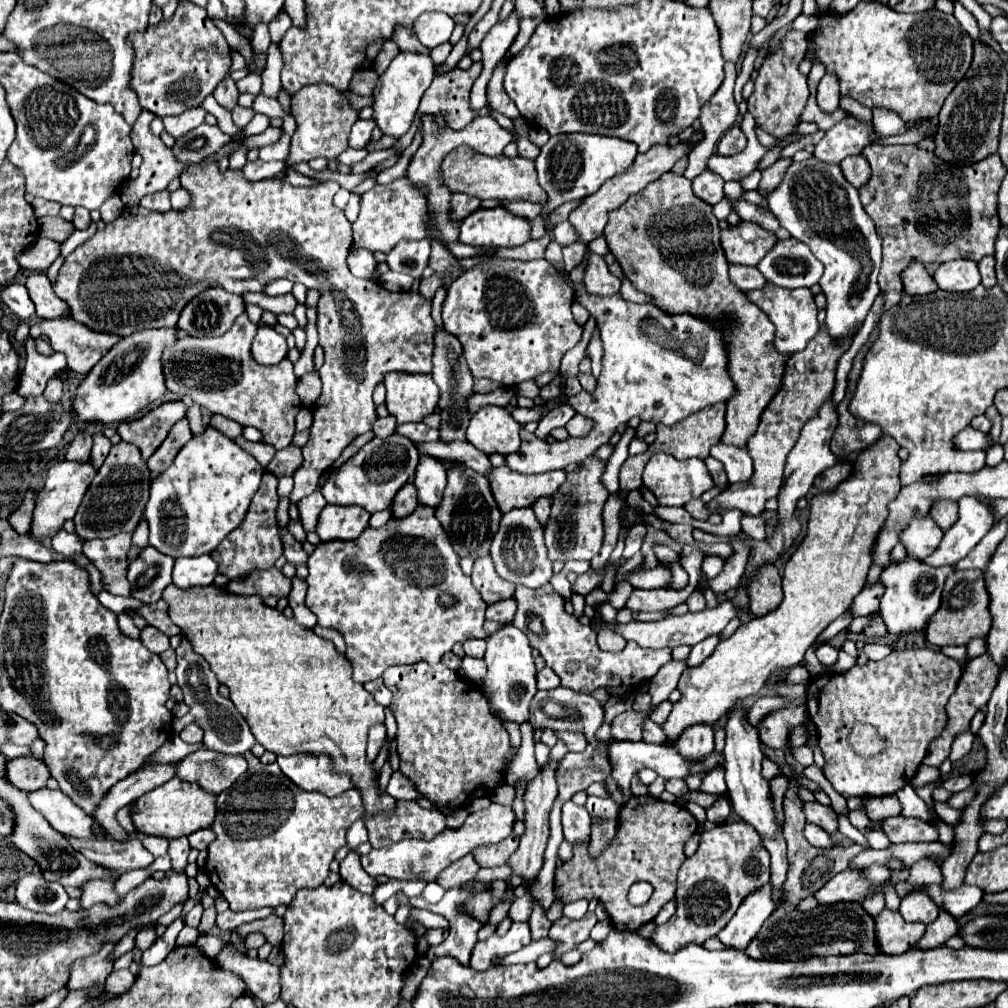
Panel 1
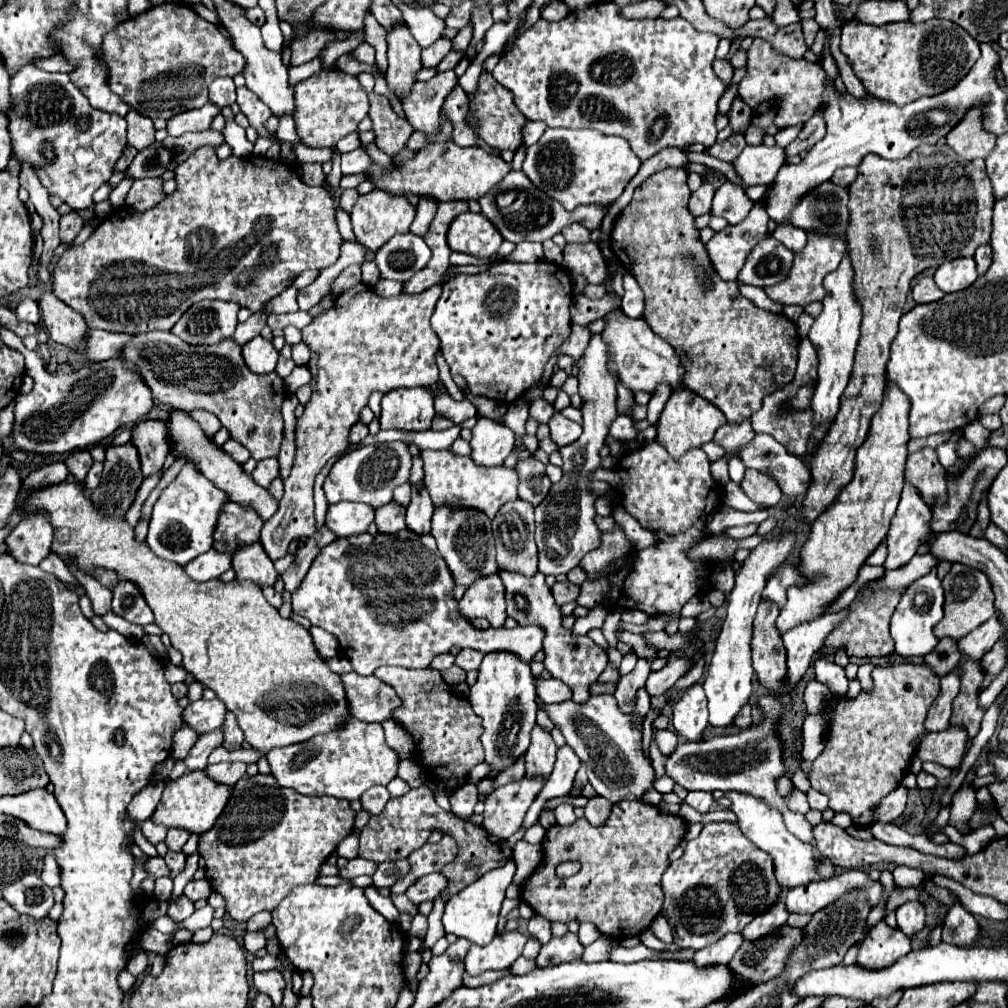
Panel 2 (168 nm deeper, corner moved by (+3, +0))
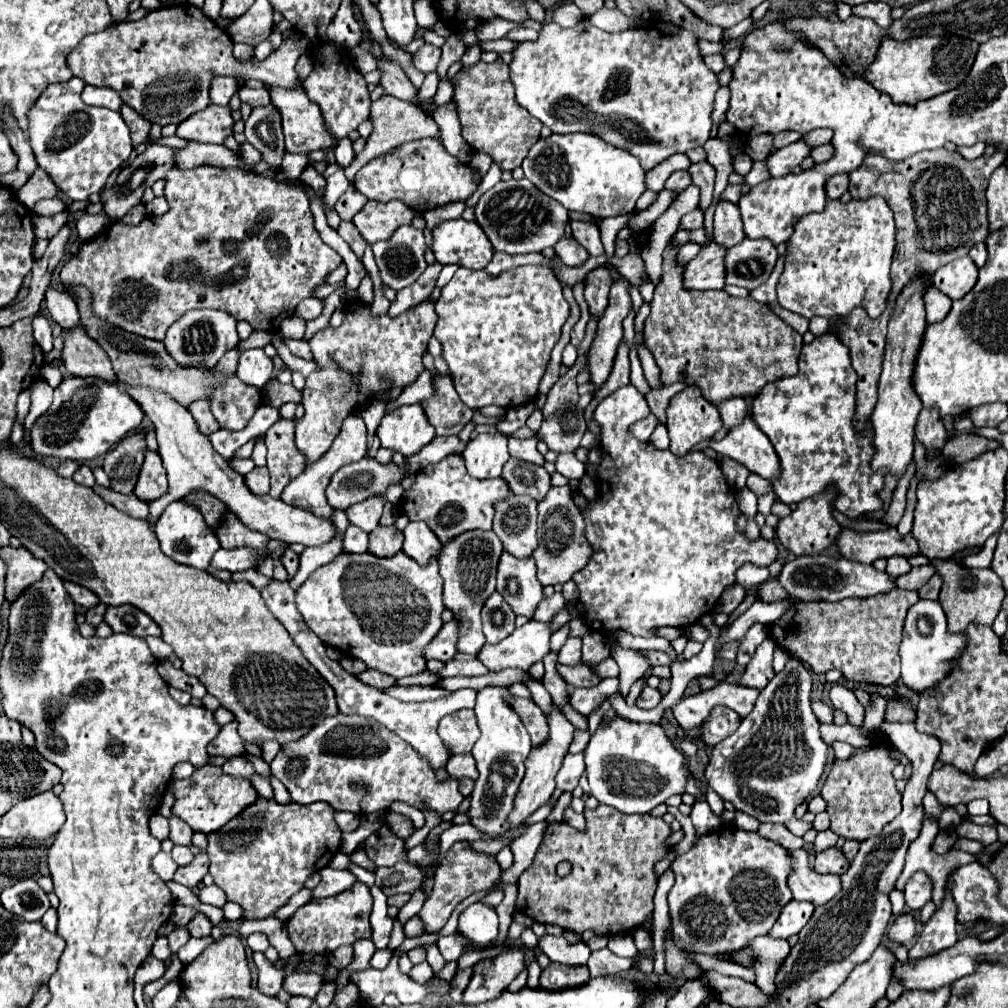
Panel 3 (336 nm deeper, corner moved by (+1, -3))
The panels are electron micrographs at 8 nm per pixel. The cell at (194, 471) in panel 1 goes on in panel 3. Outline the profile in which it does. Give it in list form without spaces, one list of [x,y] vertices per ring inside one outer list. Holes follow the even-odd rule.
[[[184,498],[166,506],[166,510],[162,512],[162,516],[158,518],[158,522],[154,526],[154,532],[160,540],[160,548],[164,550],[166,556],[170,556],[178,564],[186,564],[186,566],[200,568],[200,570],[208,568],[210,558],[220,548],[220,542],[218,542],[216,534],[212,532],[212,528],[208,528],[204,524],[202,512],[194,504],[188,504]]]

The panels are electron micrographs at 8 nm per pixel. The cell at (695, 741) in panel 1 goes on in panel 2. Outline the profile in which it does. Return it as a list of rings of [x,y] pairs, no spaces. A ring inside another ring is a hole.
[[[700,683],[688,687],[684,693],[678,695],[672,713],[672,725],[684,739],[700,741],[700,735],[708,725],[706,695]]]

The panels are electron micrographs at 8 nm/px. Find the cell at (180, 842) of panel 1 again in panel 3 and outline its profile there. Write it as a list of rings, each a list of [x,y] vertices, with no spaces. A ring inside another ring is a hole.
[[[170,816],[170,840],[176,846],[190,846],[192,844],[194,830],[188,828],[188,824],[176,816]]]

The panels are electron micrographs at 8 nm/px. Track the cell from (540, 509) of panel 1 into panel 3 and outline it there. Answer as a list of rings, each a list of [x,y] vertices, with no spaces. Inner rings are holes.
[[[510,458],[502,470],[502,478],[508,482],[512,494],[526,494],[538,502],[552,488],[550,474],[546,472],[546,468],[524,460]]]

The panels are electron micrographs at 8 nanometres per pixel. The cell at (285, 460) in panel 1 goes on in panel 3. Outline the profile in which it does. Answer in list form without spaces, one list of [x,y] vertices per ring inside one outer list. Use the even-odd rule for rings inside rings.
[[[256,466],[252,472],[248,472],[246,476],[246,484],[254,494],[266,494],[270,490],[270,472],[266,466]]]

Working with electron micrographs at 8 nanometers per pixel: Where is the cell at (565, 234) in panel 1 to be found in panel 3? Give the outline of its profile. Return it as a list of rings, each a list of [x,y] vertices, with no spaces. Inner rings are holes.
[[[570,222],[570,226],[572,226],[572,236],[588,250],[590,256],[596,258],[596,256],[604,254],[598,226],[588,224],[588,222]]]

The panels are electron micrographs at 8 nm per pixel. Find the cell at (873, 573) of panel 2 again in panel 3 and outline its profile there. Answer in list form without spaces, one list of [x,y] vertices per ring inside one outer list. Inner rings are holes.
[[[926,564],[926,566],[914,566],[908,574],[896,578],[896,584],[900,588],[906,588],[906,590],[920,590],[928,582],[928,578],[932,574],[934,574],[934,568],[930,564]]]

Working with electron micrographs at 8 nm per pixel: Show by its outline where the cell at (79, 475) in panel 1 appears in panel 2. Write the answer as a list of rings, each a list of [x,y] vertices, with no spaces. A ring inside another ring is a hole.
[[[32,515],[18,523],[12,529],[12,533],[4,539],[6,553],[14,557],[18,563],[38,565],[50,553],[52,531],[54,529],[48,521],[48,515]]]

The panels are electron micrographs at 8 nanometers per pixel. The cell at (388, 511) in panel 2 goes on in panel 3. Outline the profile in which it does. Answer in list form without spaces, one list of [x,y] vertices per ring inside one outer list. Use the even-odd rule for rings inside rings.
[[[378,526],[370,532],[368,552],[376,556],[394,556],[402,548],[402,532],[396,532],[394,526]]]

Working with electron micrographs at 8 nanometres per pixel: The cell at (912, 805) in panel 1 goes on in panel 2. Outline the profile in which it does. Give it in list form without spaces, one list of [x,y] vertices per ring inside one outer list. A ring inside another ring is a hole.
[[[950,825],[944,829],[944,833],[950,837],[950,841],[958,843],[960,847],[966,849],[966,855],[976,855],[980,853],[994,837],[996,837],[996,831],[992,825],[986,825],[986,827],[980,827],[976,831],[972,831],[968,837],[960,837],[954,829],[950,829]]]

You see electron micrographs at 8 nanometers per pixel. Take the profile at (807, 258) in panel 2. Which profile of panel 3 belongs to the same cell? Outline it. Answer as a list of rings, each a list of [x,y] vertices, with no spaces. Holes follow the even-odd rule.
[[[880,196],[868,200],[850,200],[842,204],[840,200],[828,200],[820,214],[804,216],[794,226],[794,234],[788,240],[790,260],[786,260],[784,272],[778,280],[778,304],[804,318],[812,316],[846,316],[856,306],[866,308],[870,318],[878,318],[884,310],[890,292],[890,262],[894,252],[894,218],[892,210]]]

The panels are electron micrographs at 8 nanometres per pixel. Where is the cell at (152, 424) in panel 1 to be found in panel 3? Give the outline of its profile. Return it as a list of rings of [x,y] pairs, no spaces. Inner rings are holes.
[[[146,450],[146,458],[142,464],[140,478],[138,478],[138,484],[134,488],[134,494],[140,500],[150,502],[154,498],[160,498],[166,492],[166,488],[168,488],[168,482],[164,476],[164,466],[160,460],[160,454],[154,450]]]

